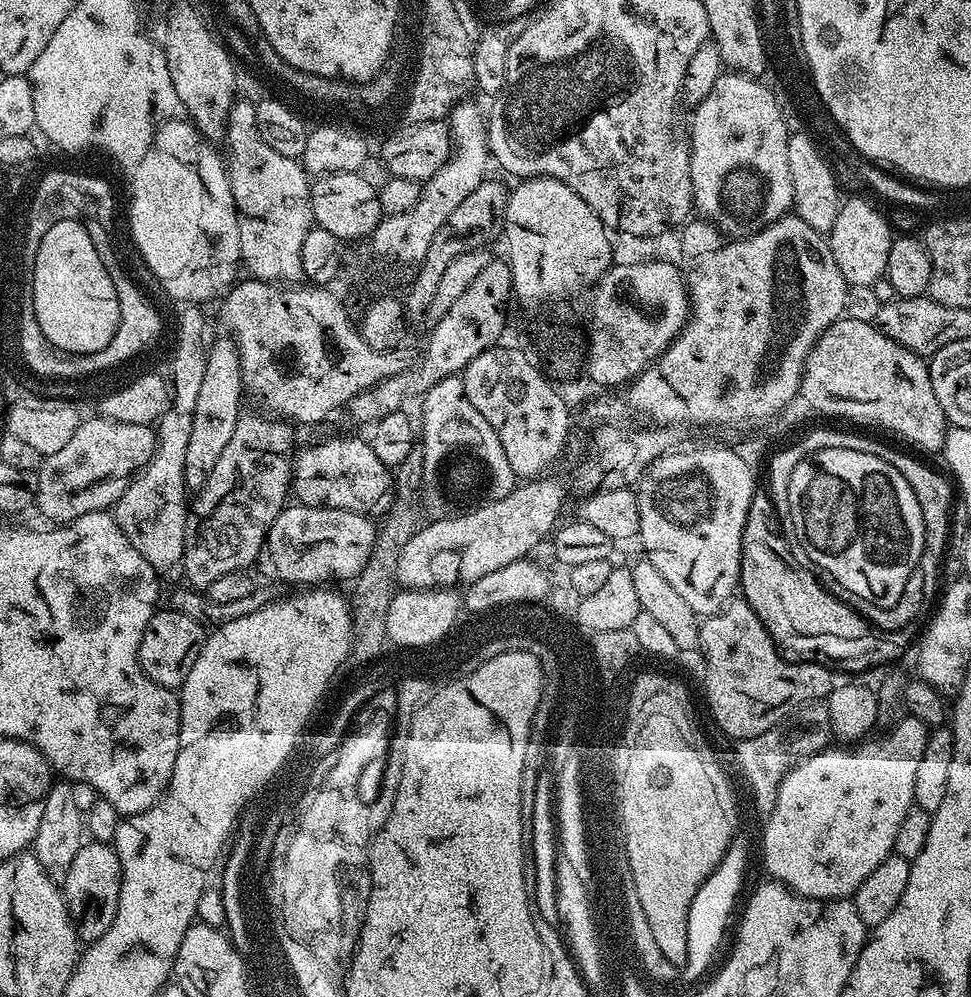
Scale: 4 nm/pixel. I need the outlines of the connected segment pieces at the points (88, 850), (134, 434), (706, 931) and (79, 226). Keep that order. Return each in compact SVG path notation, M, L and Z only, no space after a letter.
M85 842L74 857L74 863L63 878L62 891L76 934L81 941L102 938L118 914L118 894L122 894L122 862L112 844Z
M101 416L83 419L74 437L57 453L41 461L37 471L37 509L50 522L69 524L82 514L113 507L132 477L148 464L155 452L155 442L155 429L151 425L114 422Z
M741 838L733 839L726 850L720 865L702 882L698 894L694 894L688 919L688 953L682 972L696 980L708 968L720 939L724 936L724 927L728 924L728 915L740 896L740 887L744 884L744 871L748 868L748 844Z
M79 219L58 221L43 235L41 245L38 246L37 260L34 262L30 312L36 316L45 341L60 354L89 358L102 350L102 346L106 346L110 338L114 338L114 330L118 330L120 321L118 294L106 266L102 266L102 258L98 258L98 250L94 250L94 242L90 242L87 227Z

